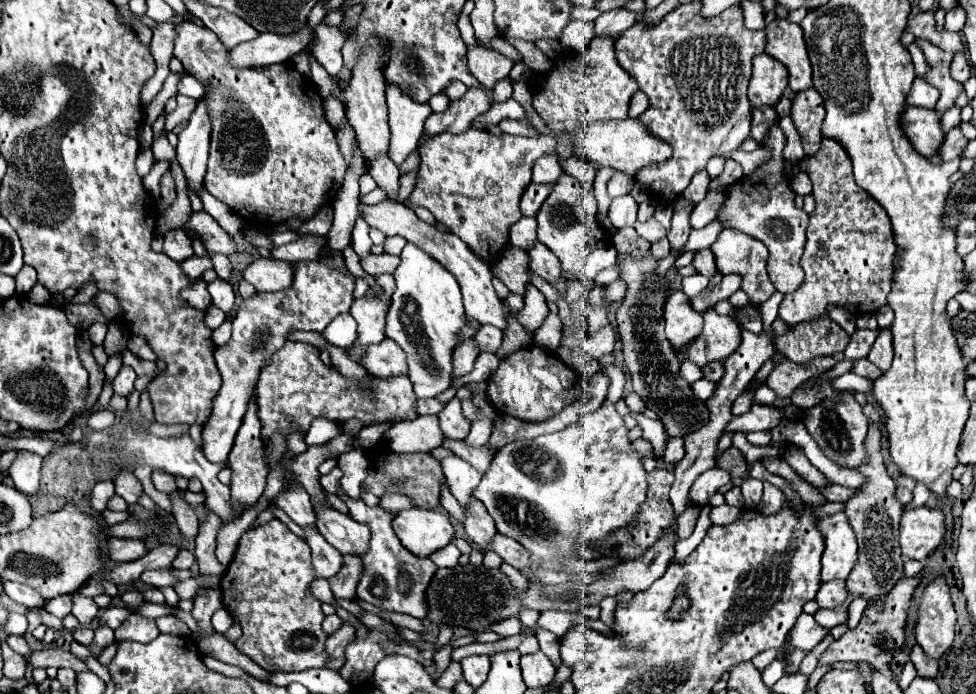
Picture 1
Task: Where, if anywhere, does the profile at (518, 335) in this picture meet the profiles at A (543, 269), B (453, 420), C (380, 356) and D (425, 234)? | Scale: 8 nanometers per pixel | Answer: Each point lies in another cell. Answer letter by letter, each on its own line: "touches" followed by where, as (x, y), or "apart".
A: apart
B: apart
C: apart
D: touches (505, 321)

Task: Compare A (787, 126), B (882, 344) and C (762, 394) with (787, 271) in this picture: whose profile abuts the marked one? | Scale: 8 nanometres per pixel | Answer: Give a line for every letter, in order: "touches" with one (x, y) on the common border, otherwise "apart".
A: touches (784, 140)
B: apart
C: apart

